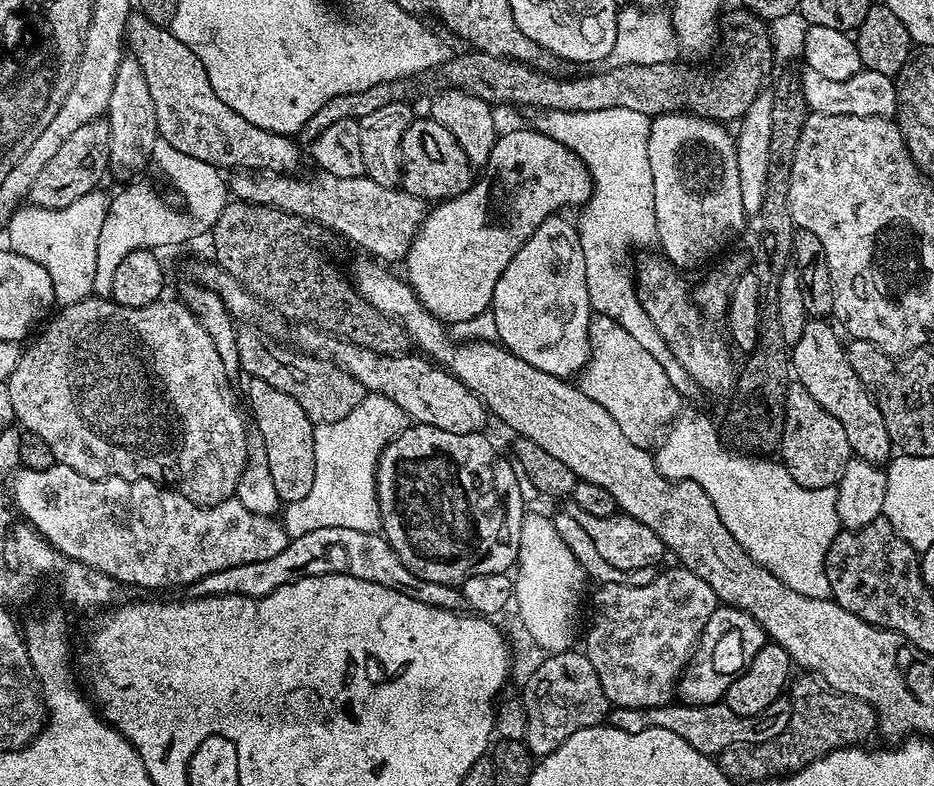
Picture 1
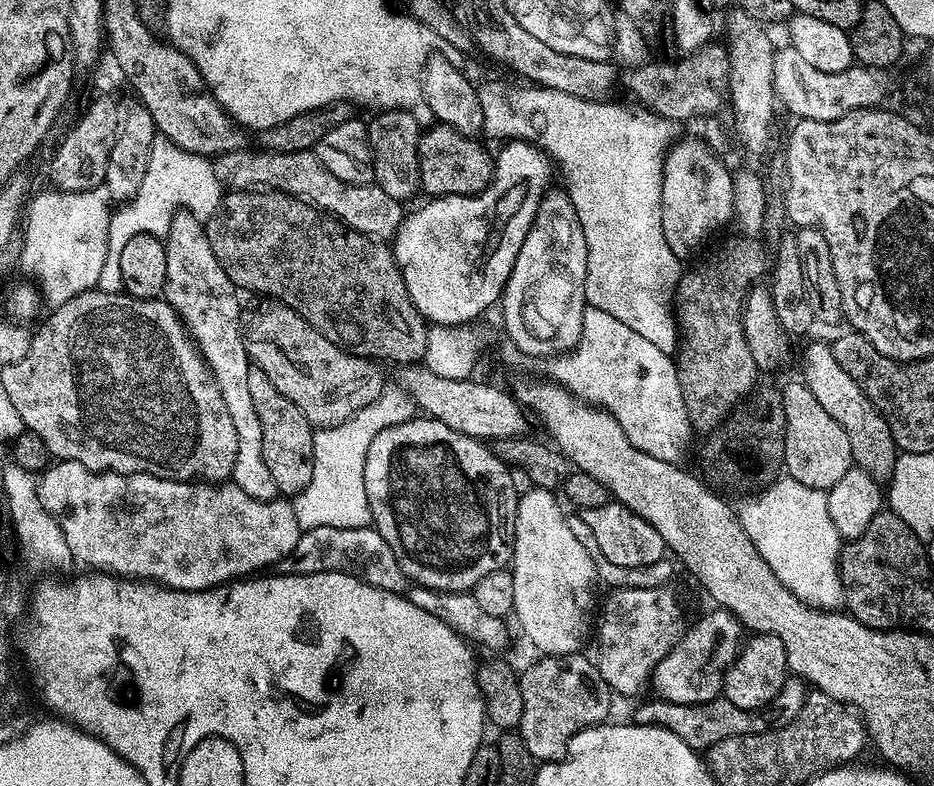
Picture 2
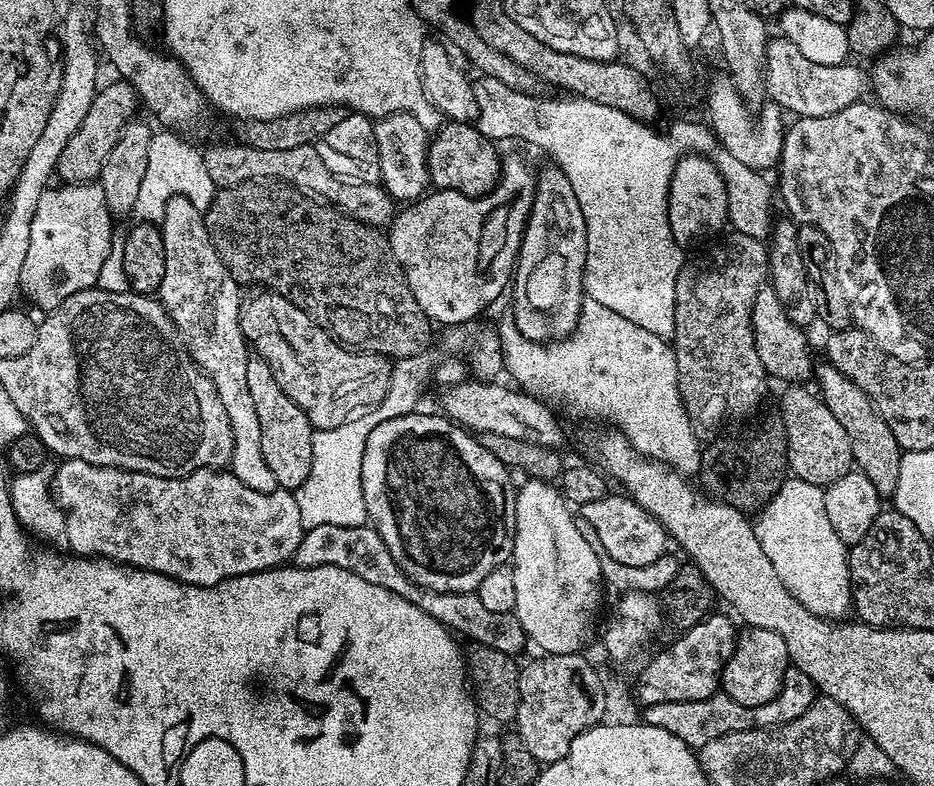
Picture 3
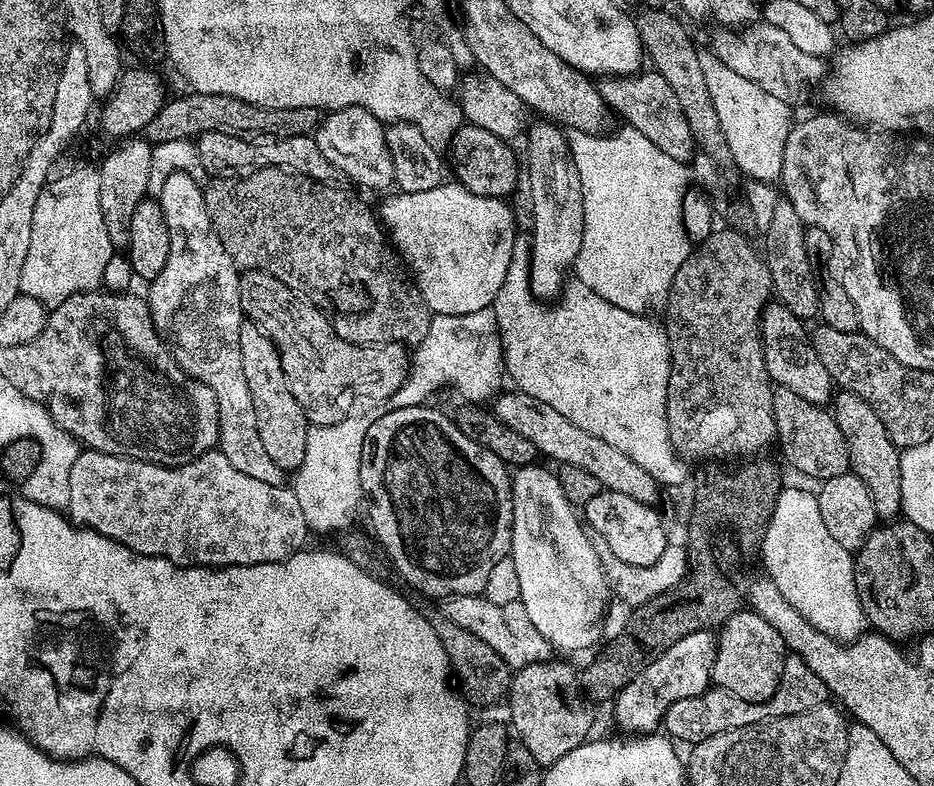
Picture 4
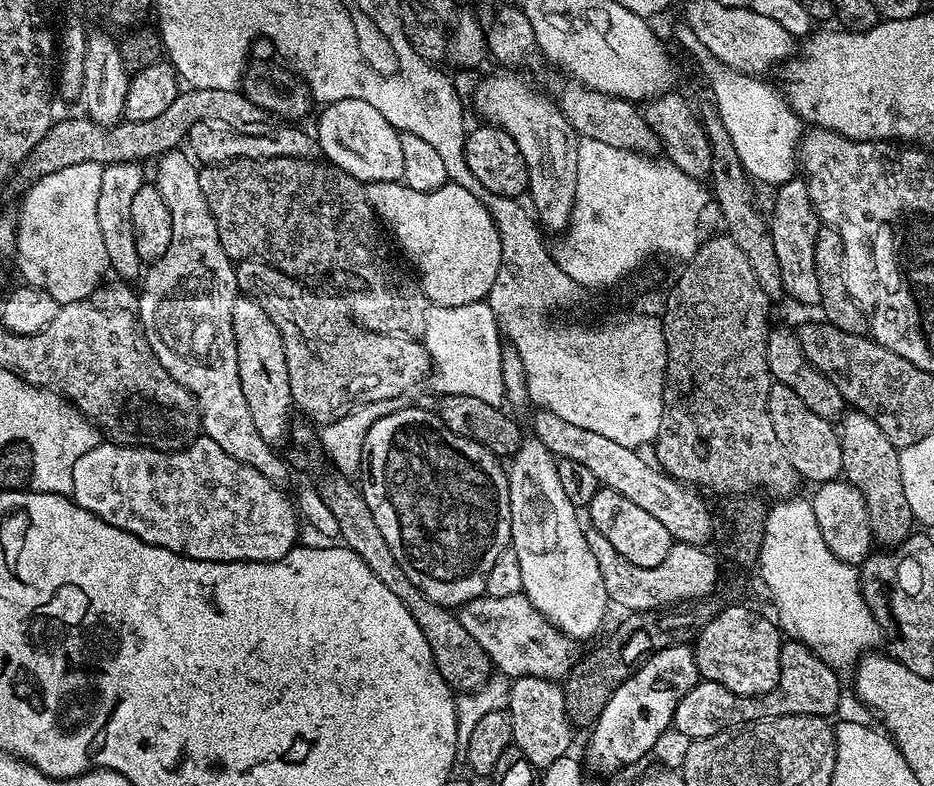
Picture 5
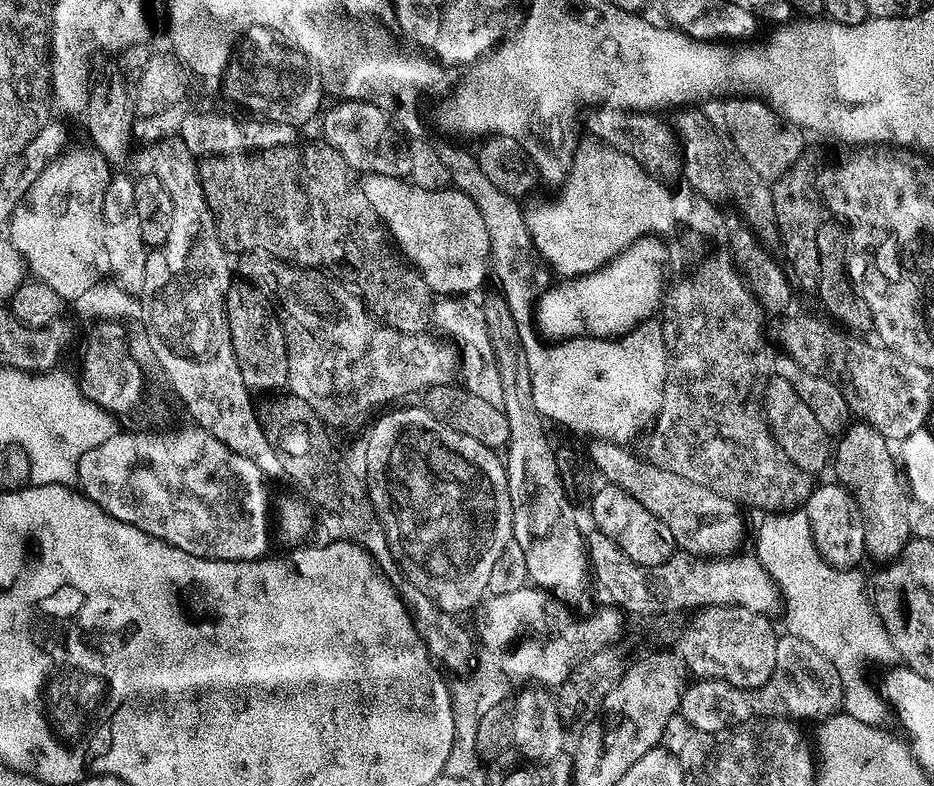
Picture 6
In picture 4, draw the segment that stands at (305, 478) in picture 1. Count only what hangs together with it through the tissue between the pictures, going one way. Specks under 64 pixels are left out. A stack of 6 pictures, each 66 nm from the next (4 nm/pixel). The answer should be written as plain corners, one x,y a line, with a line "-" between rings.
245,322
240,326
238,346
242,350
242,374
246,374
250,402
254,402
254,418
258,418
262,447
270,454
270,462
285,470
298,469
306,458
306,434
310,425
302,406
298,406
298,398
290,394
276,343
257,324

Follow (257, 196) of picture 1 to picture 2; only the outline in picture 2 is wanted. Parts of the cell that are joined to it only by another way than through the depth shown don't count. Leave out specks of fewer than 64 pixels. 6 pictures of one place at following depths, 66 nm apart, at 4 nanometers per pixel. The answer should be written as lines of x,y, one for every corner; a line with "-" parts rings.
259,150
260,152
227,152
211,161
218,182
233,192
284,192
296,200
326,212
340,223
371,236
373,240
391,241
400,224
404,221
406,208
403,203
386,194
375,182
371,184
351,184
342,182
322,166
315,151
282,153

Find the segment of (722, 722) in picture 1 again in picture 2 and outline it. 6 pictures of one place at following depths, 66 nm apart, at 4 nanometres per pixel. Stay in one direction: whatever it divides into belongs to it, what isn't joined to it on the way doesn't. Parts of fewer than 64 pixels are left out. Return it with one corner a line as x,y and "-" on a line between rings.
789,678
782,690
772,699
766,710
747,712
738,706
728,703
723,698
717,698
701,704
679,704
669,700
651,698
645,704
640,704
630,716
631,723
645,724
651,728
665,728
670,734
678,734
686,746
697,750
707,750
722,742
722,738
731,736
754,736
757,732
769,731
773,726
781,728
791,722
802,710
809,689
805,681
799,678

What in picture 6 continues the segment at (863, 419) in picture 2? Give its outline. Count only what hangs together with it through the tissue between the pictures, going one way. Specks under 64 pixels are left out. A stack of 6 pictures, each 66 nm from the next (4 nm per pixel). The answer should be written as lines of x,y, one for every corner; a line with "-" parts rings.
863,422
849,423
847,431
834,448
835,479
852,493
864,523
864,551
867,559
877,560
880,566
899,560
913,535
912,524
908,521
910,492
905,481
904,484
900,481
892,448
893,445
885,436

